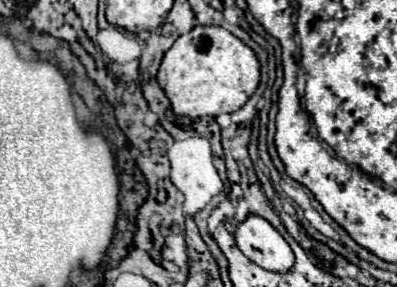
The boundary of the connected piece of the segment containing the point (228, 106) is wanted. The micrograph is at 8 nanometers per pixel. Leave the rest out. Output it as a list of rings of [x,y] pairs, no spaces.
[[[196,26],[180,36],[164,54],[156,78],[176,116],[218,116],[232,114],[246,104],[260,82],[260,64],[256,54],[228,30]]]

